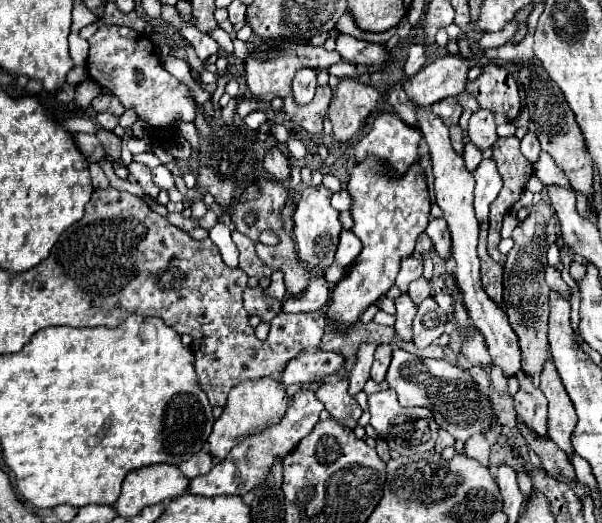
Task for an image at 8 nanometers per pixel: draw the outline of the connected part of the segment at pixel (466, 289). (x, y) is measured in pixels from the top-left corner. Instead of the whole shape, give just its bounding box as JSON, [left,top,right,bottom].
[417,107,521,377]

